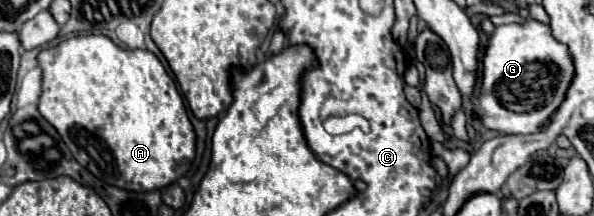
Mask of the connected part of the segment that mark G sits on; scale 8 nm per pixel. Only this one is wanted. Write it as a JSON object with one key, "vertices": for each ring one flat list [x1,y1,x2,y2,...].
{"vertices":[[528,19,526,23,500,25,490,35,484,59,482,79,482,125,502,133,538,133,548,127,552,115,566,99,566,91,574,79,574,59,568,45,554,39,548,23]]}

